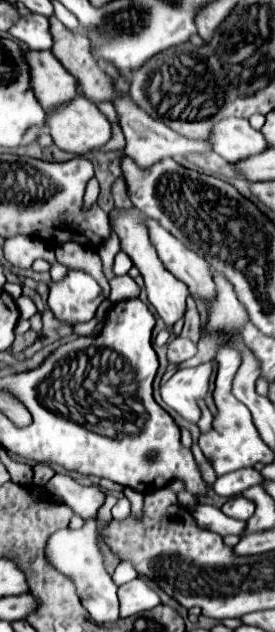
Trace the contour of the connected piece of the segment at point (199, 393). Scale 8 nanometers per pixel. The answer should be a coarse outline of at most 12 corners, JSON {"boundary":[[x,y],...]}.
{"boundary":[[211,362],[177,370],[161,398],[185,420],[201,420]]}

